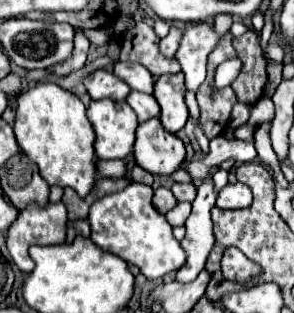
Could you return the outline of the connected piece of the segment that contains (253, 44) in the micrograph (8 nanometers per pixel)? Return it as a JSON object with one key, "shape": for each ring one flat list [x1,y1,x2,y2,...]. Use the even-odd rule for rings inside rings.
{"shape":[[247,31,243,37,233,39,233,47,237,51,237,57,243,61,243,71,239,73,239,79,235,79,231,87,239,101,255,105,257,99,263,95,263,87,267,83,265,59,259,47,259,35,255,31]]}

